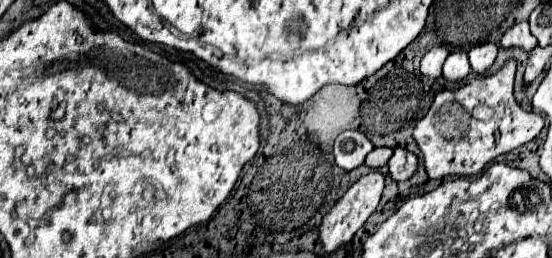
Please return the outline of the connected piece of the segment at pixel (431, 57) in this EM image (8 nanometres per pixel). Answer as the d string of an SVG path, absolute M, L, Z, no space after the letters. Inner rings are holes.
M436 45L436 47L432 47L430 51L426 51L426 55L422 57L422 63L420 63L422 75L432 77L432 79L440 77L440 75L442 75L442 65L444 65L448 53L450 53L450 51L448 51L446 47L442 47L442 45Z

